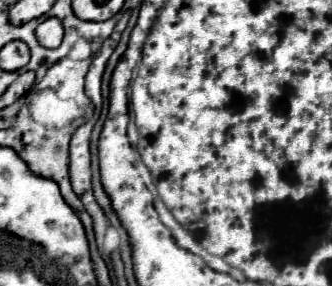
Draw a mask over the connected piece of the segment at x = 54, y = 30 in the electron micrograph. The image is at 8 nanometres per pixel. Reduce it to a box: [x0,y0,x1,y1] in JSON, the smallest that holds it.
[35,17,63,49]

